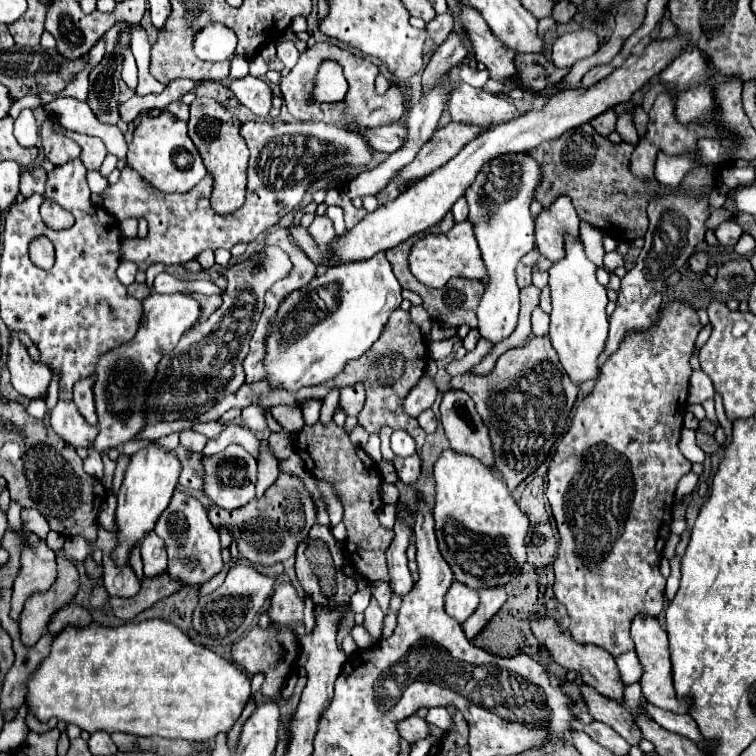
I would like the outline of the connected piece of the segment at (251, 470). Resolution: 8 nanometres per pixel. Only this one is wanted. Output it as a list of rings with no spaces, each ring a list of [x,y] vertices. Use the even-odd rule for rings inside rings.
[[[230,444],[216,456],[202,458],[202,474],[204,474],[204,494],[220,508],[240,508],[254,498],[254,484],[256,484],[256,460],[248,454],[242,446]]]

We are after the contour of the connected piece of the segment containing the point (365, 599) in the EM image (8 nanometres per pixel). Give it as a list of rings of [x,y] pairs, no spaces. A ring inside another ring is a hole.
[[[362,590],[362,592],[356,592],[354,596],[352,596],[352,600],[350,600],[350,608],[354,610],[354,612],[364,612],[366,610],[366,606],[368,606],[368,602],[370,602],[370,590]]]

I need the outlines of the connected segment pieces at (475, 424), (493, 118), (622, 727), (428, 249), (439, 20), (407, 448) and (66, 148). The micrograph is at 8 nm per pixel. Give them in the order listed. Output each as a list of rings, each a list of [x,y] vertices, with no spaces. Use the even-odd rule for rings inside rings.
[[[446,390],[442,394],[440,414],[450,448],[460,454],[470,454],[492,468],[494,458],[488,428],[482,424],[470,396],[460,390]]]
[[[466,82],[452,88],[448,110],[454,122],[472,122],[482,128],[508,122],[516,114],[516,106],[508,98],[490,94],[484,88],[472,88]]]
[[[580,684],[580,694],[582,694],[582,698],[588,706],[588,712],[594,720],[610,724],[610,728],[614,728],[630,744],[640,742],[642,736],[634,724],[634,716],[630,712],[626,712],[620,706],[620,702],[608,700],[608,696],[602,696],[596,688],[592,688],[588,684]]]
[[[464,220],[462,224],[454,224],[454,228],[448,234],[428,234],[422,240],[418,240],[410,252],[410,270],[412,274],[432,288],[442,288],[450,278],[486,278],[486,266],[480,258],[480,250],[474,238],[474,232],[470,228],[470,222]]]
[[[450,10],[446,14],[436,16],[432,22],[426,24],[426,30],[428,30],[428,34],[436,46],[440,46],[448,38],[448,34],[452,32],[452,24],[454,24],[454,18],[452,18]]]
[[[394,432],[392,434],[392,450],[396,456],[412,456],[416,452],[416,444],[412,436],[406,432]]]
[[[46,120],[40,136],[42,136],[42,150],[44,150],[46,158],[52,164],[60,166],[60,164],[66,164],[70,160],[76,160],[80,156],[80,146],[72,140],[60,140],[60,136],[52,132],[54,124],[56,124],[54,120]]]

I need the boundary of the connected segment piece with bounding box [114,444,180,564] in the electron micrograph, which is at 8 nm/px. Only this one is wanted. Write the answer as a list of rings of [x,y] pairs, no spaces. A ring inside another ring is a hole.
[[[154,444],[148,448],[136,452],[132,456],[132,462],[126,470],[124,482],[118,490],[118,504],[116,504],[116,540],[118,548],[114,548],[114,560],[118,564],[130,562],[130,552],[140,540],[146,536],[146,532],[154,530],[154,524],[158,516],[166,510],[170,504],[170,498],[174,494],[174,486],[178,484],[180,474],[180,462],[172,452],[166,452]]]

